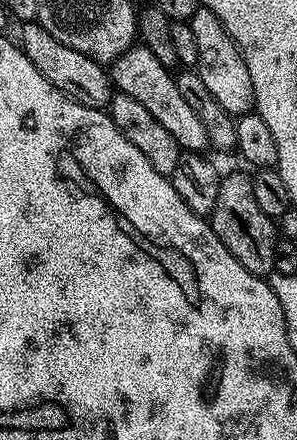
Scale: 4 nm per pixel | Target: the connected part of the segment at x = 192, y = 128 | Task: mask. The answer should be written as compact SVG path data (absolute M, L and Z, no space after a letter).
M136 46L125 53L121 59L114 62L109 69L113 87L119 92L128 94L128 98L136 98L148 111L156 117L156 122L176 138L178 147L199 154L205 153L209 145L209 136L205 132L204 122L197 117L197 114L188 101L180 94L179 87L175 80L175 73L171 69L160 64L152 50L145 46Z

